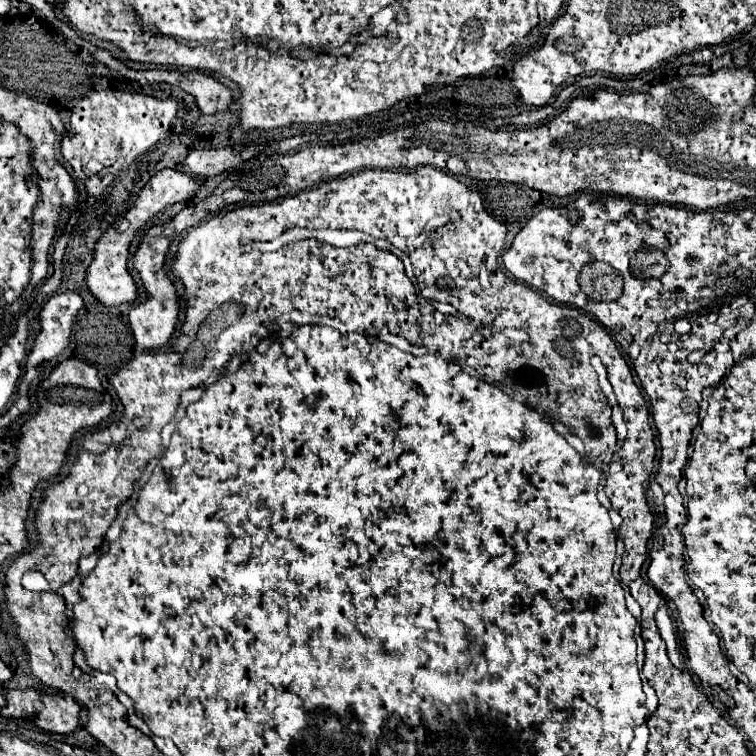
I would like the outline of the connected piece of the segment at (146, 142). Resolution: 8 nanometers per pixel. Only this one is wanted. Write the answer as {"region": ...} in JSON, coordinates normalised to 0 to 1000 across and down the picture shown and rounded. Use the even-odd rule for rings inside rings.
{"region":[[[130,120],[116,128],[108,128],[93,152],[93,171],[85,176],[79,189],[82,208],[93,216],[101,237],[106,237],[114,247],[116,261],[130,261],[146,239],[167,221],[172,218],[183,205],[193,202],[201,192],[209,189],[209,184],[225,171],[230,155],[235,147],[233,131],[206,131],[188,123],[172,123],[172,120]]]}

